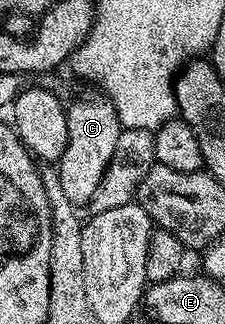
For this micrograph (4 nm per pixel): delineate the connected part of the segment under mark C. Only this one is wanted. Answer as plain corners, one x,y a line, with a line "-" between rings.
95,94
66,104
69,145
65,145
65,153
61,153
57,161
57,170
65,197
76,205
90,204
93,193
97,193
97,185
101,185
109,161
113,161
113,149
117,149
117,137
121,130
117,109
110,99

